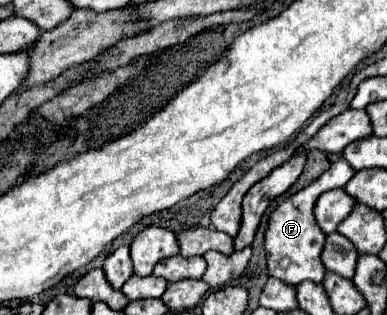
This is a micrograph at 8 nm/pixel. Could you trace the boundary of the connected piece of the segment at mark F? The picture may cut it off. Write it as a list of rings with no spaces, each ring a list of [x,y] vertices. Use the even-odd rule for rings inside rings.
[[[339,159],[335,161],[321,177],[317,177],[313,183],[309,183],[305,189],[297,191],[295,195],[291,195],[289,199],[281,201],[275,211],[271,213],[269,217],[269,225],[267,225],[267,231],[265,231],[265,253],[267,253],[267,269],[269,269],[269,275],[277,275],[277,279],[281,279],[283,283],[287,285],[299,285],[301,281],[313,281],[313,283],[321,283],[323,277],[279,277],[279,275],[325,275],[325,267],[321,263],[321,249],[323,249],[323,243],[325,243],[325,233],[319,229],[319,225],[315,223],[315,217],[313,217],[313,205],[317,201],[317,197],[329,189],[337,189],[337,187],[345,187],[345,183],[355,175],[355,171],[347,165],[347,161]]]

